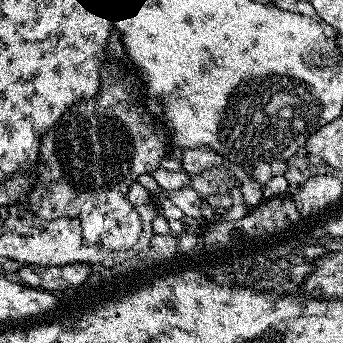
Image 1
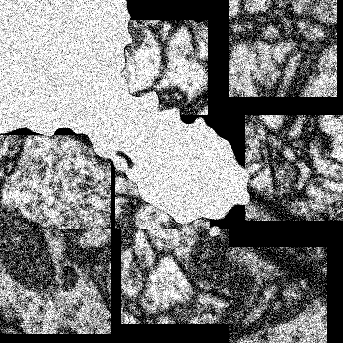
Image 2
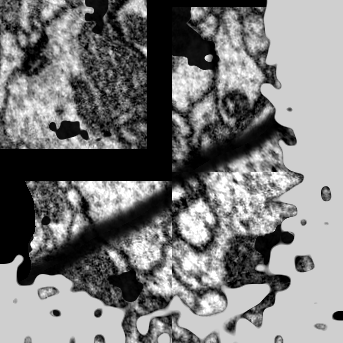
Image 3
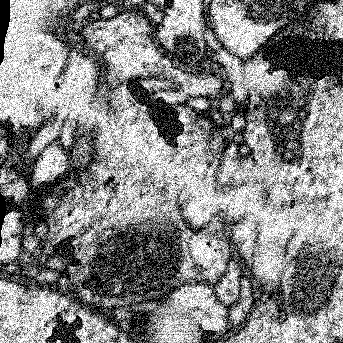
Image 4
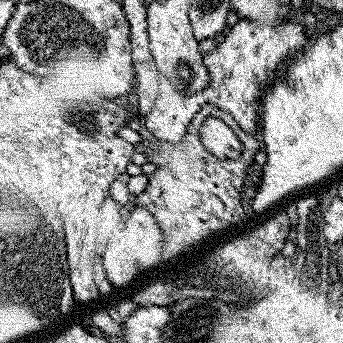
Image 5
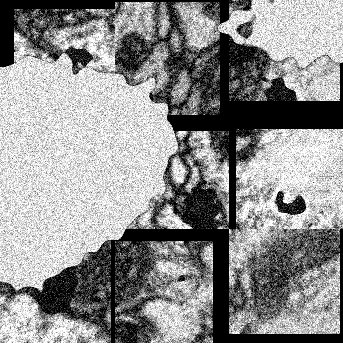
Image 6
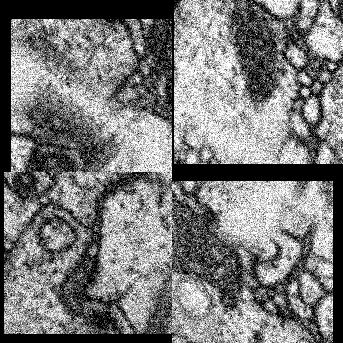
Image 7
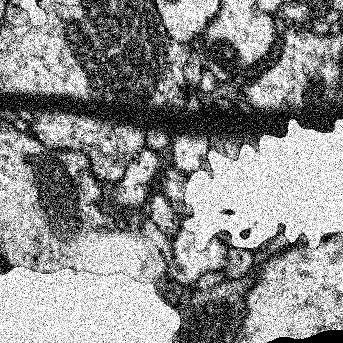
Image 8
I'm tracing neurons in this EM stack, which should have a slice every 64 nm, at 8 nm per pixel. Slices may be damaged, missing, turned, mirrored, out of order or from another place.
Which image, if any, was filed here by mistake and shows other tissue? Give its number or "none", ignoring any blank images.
1

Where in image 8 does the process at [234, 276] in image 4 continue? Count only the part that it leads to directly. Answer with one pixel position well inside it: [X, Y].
[165, 219]

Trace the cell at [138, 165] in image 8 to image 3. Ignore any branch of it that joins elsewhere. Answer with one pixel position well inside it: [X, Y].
[162, 286]

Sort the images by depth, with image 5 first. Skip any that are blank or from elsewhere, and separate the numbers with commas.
5, 7, 6, 4, 3, 2, 8

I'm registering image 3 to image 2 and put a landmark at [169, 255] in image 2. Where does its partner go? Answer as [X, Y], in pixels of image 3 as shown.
[211, 288]

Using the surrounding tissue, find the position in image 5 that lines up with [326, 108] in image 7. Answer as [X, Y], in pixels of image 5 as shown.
[156, 188]

